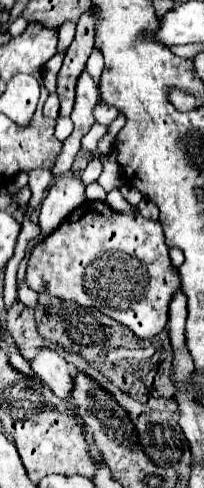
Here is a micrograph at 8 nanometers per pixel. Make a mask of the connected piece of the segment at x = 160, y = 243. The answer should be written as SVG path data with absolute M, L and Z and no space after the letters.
M89 200L71 212L71 216L55 232L51 232L51 236L33 248L27 266L27 284L35 292L47 292L51 296L77 302L79 306L99 308L99 312L125 324L139 338L153 338L167 326L171 298L181 288L179 270L169 260L169 248L159 222L151 222L139 214L119 214L103 202Z

